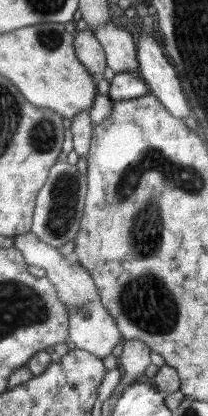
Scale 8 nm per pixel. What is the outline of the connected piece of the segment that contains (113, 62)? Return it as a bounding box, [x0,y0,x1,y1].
[91,21,140,73]

